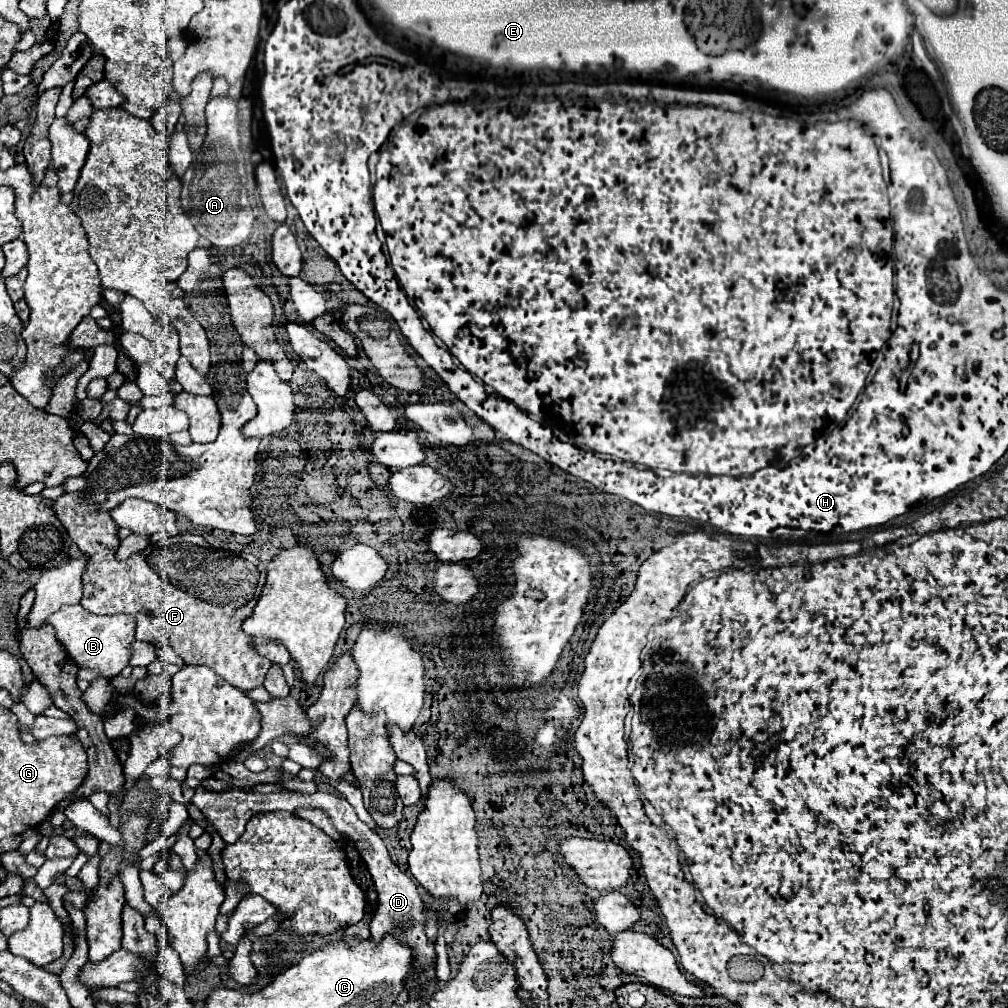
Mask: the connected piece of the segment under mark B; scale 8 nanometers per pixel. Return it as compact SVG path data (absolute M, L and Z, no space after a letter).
M63 605L57 613L49 617L49 623L55 627L59 643L65 647L69 657L89 669L97 669L103 677L111 679L129 665L131 645L135 643L135 619L133 615L93 615L81 605Z

